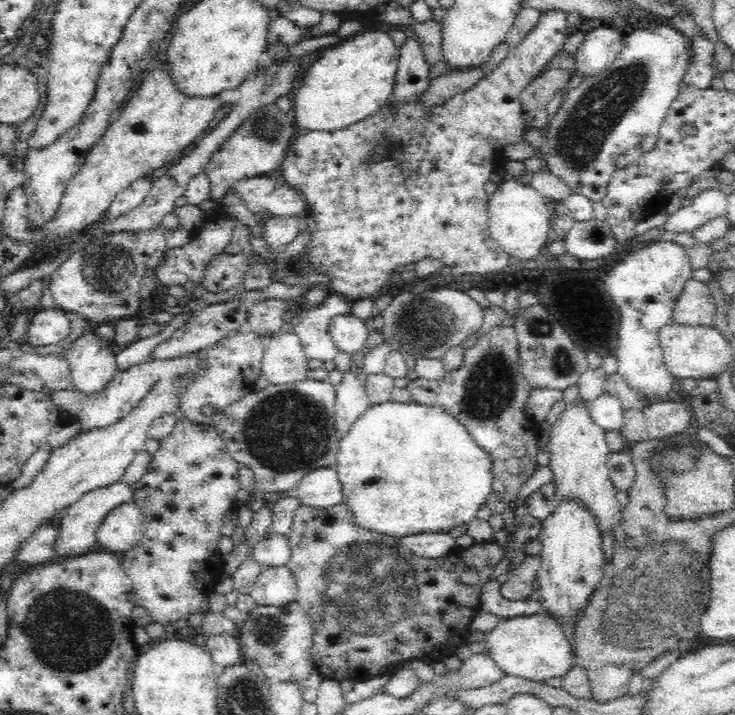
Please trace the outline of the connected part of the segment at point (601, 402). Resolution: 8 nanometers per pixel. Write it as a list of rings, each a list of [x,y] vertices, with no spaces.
[[[608,391],[590,402],[590,415],[605,431],[622,428],[624,412],[620,398]]]

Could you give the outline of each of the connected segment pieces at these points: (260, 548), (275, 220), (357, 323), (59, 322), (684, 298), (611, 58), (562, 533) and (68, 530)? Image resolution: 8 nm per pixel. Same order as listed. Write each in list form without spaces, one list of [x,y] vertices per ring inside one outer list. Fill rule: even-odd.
[[[272,535],[252,545],[250,559],[262,568],[284,566],[290,558],[288,540],[282,536]]]
[[[300,211],[291,215],[267,217],[263,224],[264,240],[274,247],[292,241],[300,232],[307,214],[308,211]]]
[[[348,313],[335,316],[330,322],[330,334],[339,350],[356,354],[364,349],[370,338],[371,323],[362,317]]]
[[[42,310],[35,314],[28,328],[25,343],[32,347],[48,346],[70,336],[71,318],[63,310]]]
[[[693,277],[686,282],[681,297],[673,310],[673,322],[681,325],[712,327],[716,320],[716,300],[708,284]]]
[[[604,23],[585,34],[574,57],[577,70],[587,76],[600,74],[619,58],[623,47],[624,36]]]
[[[562,495],[558,499],[554,510],[542,521],[538,602],[543,612],[550,611],[570,621],[574,612],[582,608],[590,594],[597,589],[607,561],[602,548],[603,532],[598,515],[574,495]]]
[[[122,479],[114,481],[110,485],[90,489],[85,492],[76,502],[69,504],[64,510],[60,523],[61,534],[59,548],[61,555],[84,555],[96,549],[96,531],[100,529],[104,518],[114,508],[122,503],[129,503],[133,500],[131,485]]]

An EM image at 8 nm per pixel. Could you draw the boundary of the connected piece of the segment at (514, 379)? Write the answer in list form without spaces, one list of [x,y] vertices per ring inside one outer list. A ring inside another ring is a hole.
[[[511,321],[504,323],[502,326],[494,328],[488,334],[483,335],[478,343],[468,350],[463,352],[463,361],[461,365],[452,371],[446,372],[442,377],[428,380],[425,378],[418,378],[414,382],[410,382],[405,386],[409,392],[412,403],[420,405],[430,405],[442,407],[446,412],[458,418],[472,434],[474,442],[478,443],[488,454],[493,462],[493,490],[502,498],[502,500],[512,503],[519,497],[520,490],[524,482],[530,478],[531,474],[538,466],[538,442],[520,442],[520,432],[528,426],[528,416],[524,410],[524,404],[528,398],[528,393],[532,390],[519,377],[518,362],[518,342],[516,331],[512,326]],[[512,456],[522,458],[524,464],[521,474],[510,475],[504,467],[504,461]]]

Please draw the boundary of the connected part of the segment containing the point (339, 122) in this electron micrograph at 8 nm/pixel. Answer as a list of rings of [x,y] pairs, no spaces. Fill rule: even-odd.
[[[375,27],[369,32],[345,38],[336,48],[328,50],[322,58],[317,58],[317,61],[306,70],[300,88],[291,97],[294,122],[301,132],[344,129],[374,115],[381,106],[388,105],[398,83],[401,48],[394,42],[388,30]]]

